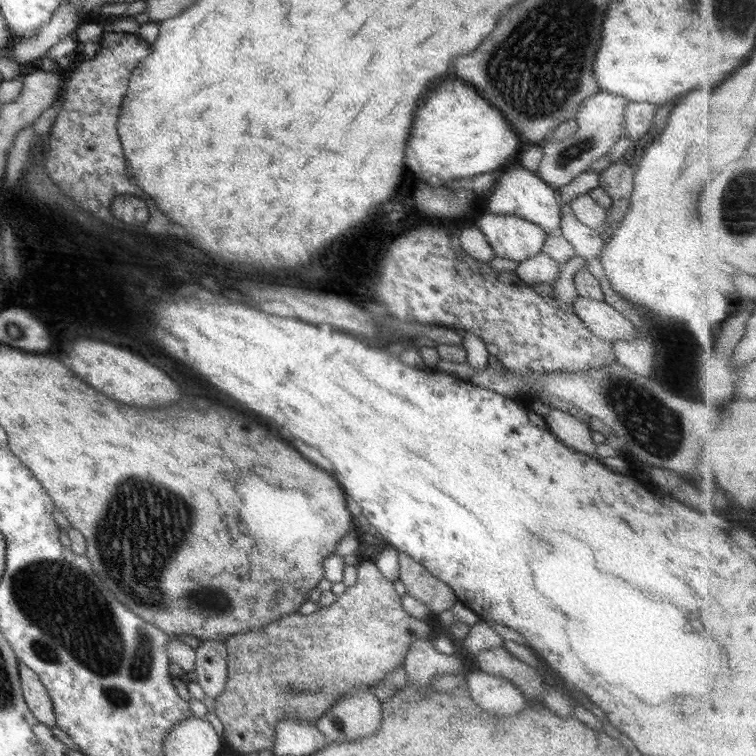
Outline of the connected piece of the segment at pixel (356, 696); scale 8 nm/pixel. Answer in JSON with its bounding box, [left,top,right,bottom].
[315,688,384,743]

